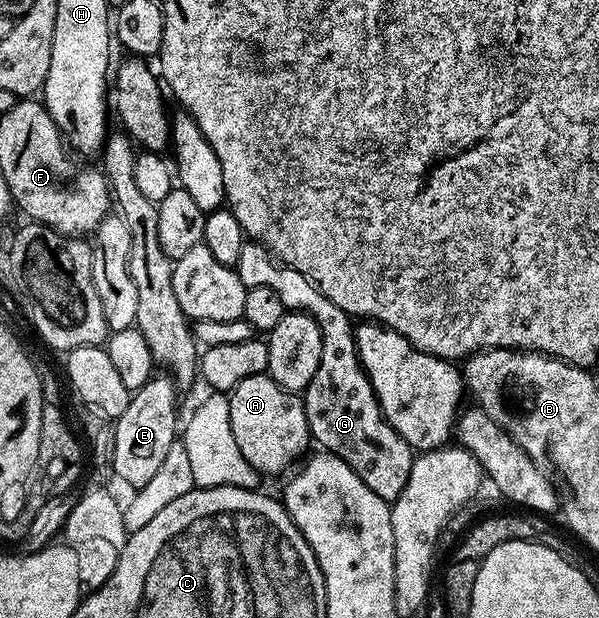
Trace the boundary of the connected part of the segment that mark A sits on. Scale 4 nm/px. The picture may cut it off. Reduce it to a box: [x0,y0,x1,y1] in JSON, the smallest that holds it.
[227,375,312,474]

